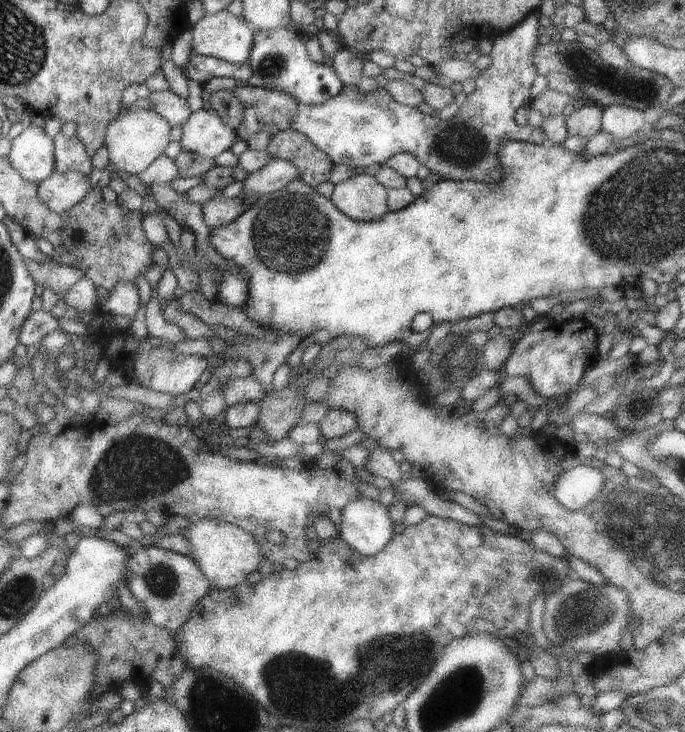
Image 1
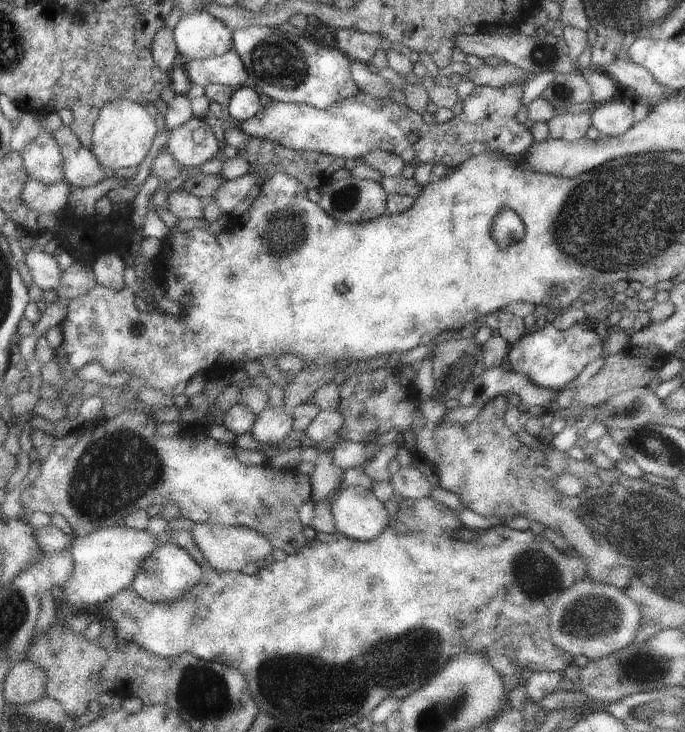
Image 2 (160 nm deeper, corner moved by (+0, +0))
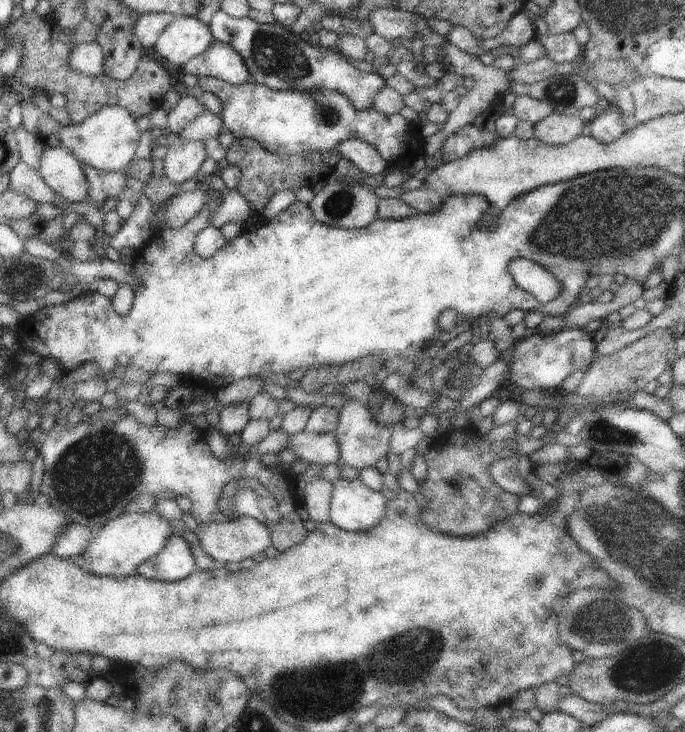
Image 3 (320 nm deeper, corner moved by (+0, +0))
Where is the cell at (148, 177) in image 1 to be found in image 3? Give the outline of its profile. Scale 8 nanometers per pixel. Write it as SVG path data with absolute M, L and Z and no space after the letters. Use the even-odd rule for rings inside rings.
M22 160L16 164L8 175L9 189L26 195L37 203L51 203L58 195L44 182L38 170L34 170L32 166Z

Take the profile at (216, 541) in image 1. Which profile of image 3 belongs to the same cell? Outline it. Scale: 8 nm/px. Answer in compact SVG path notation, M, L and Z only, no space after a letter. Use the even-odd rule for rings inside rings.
M249 516L232 517L225 521L211 521L199 523L196 536L204 551L206 551L218 565L227 562L241 562L246 558L257 558L258 554L264 554L264 550L272 544L270 532L264 523L258 522Z

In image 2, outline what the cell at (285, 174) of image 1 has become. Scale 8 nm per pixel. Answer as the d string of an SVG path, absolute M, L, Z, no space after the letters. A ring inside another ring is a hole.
M248 172L243 177L224 181L209 198L201 200L205 204L214 201L222 212L231 215L237 204L248 196L256 194L260 184L262 184L262 180L259 176L256 173Z

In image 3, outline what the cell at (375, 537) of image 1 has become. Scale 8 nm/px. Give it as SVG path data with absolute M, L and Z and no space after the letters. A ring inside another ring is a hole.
M339 477L331 494L330 522L345 531L360 532L382 522L386 498L380 491L364 486L360 479Z

